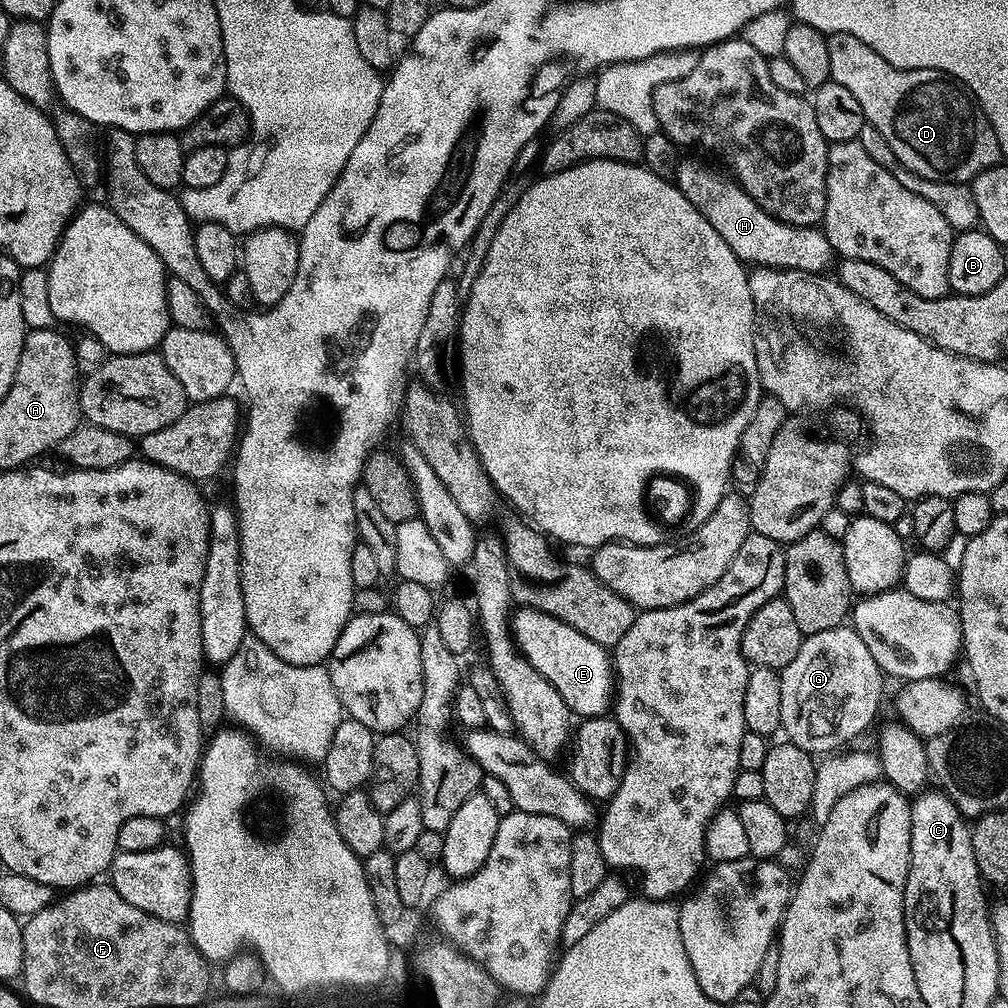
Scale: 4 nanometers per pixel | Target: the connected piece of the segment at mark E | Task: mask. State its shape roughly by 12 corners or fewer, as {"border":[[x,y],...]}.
{"border":[[523,606],[510,631],[577,717],[613,707],[609,649]]}

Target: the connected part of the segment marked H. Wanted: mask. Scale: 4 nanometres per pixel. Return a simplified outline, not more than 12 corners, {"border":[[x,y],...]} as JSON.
{"border":[[681,159],[674,183],[746,266],[823,273],[819,227],[771,216],[727,171]]}

